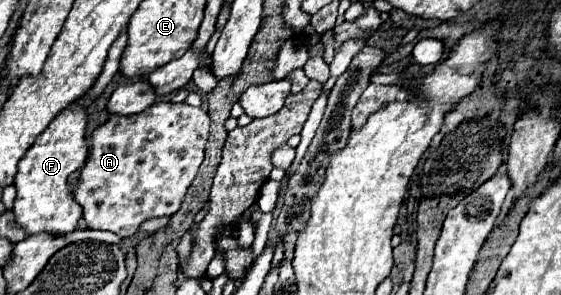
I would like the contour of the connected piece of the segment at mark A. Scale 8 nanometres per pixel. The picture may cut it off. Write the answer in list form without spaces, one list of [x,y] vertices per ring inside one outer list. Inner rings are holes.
[[[161,101],[147,107],[141,115],[109,117],[105,125],[93,131],[89,159],[81,169],[81,179],[77,179],[77,183],[73,185],[75,199],[83,205],[83,217],[87,221],[87,227],[111,231],[119,237],[131,237],[137,233],[143,221],[177,213],[189,185],[199,171],[199,165],[203,163],[207,137],[209,115],[203,109],[185,103]]]

